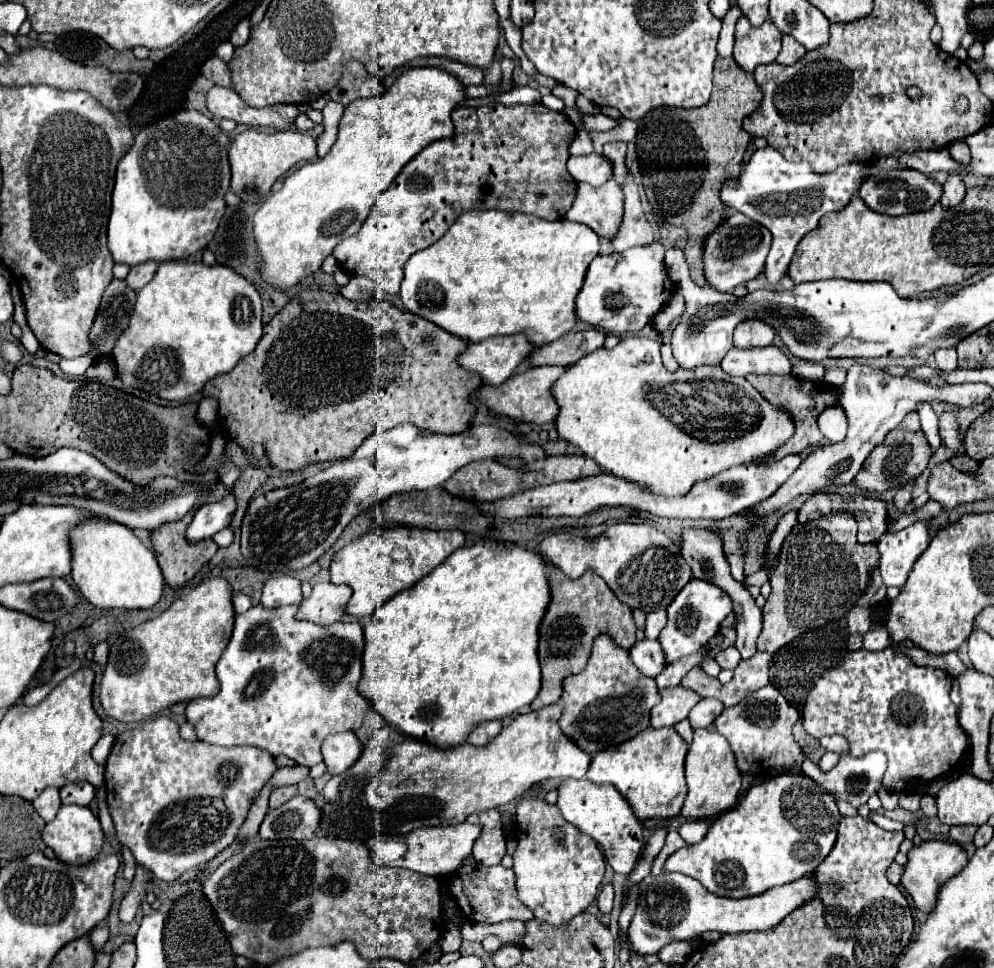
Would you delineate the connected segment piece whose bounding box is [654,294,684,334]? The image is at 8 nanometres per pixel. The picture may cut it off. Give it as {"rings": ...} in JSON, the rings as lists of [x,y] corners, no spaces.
{"rings":[[[674,294],[660,310],[658,310],[658,316],[654,316],[654,322],[656,322],[656,328],[658,332],[662,334],[672,320],[678,320],[684,312],[684,298],[680,294]]]}

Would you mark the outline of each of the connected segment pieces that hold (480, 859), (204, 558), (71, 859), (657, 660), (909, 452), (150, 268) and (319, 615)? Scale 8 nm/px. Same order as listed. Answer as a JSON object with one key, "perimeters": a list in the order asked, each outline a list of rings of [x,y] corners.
{"perimeters":[[[[498,810],[490,812],[474,812],[466,818],[470,824],[482,826],[482,836],[478,842],[474,842],[474,858],[478,864],[494,866],[500,864],[500,860],[506,854],[506,840],[502,836],[502,818]]],[[[192,508],[182,520],[178,522],[166,522],[162,526],[158,526],[156,530],[150,532],[150,542],[152,542],[152,548],[154,548],[154,554],[158,558],[158,564],[162,568],[162,574],[164,574],[164,580],[172,586],[172,588],[180,588],[184,586],[190,578],[194,578],[194,574],[202,568],[202,564],[206,564],[218,550],[218,544],[214,540],[202,540],[198,544],[190,544],[186,540],[186,528],[190,526],[190,520],[194,518],[194,512],[196,508]]],[[[62,806],[52,822],[46,824],[42,830],[42,840],[46,846],[50,846],[58,858],[62,858],[68,864],[82,866],[92,862],[104,844],[104,830],[100,820],[90,812],[86,806]]],[[[648,638],[638,640],[630,648],[630,656],[632,656],[632,662],[636,664],[636,668],[644,676],[656,678],[668,666],[666,656],[662,656],[662,646],[658,644],[658,640],[648,640]]],[[[908,414],[898,428],[888,432],[884,442],[874,448],[870,458],[866,458],[862,470],[856,476],[856,484],[864,490],[874,490],[874,492],[884,492],[890,488],[900,488],[904,482],[910,478],[916,478],[924,472],[928,466],[928,460],[931,459],[932,450],[922,428],[918,414]]],[[[148,260],[146,264],[138,264],[134,268],[130,268],[130,274],[126,276],[126,282],[132,290],[140,290],[146,282],[150,282],[156,274],[156,268],[158,268],[158,262],[152,262]]],[[[320,582],[312,588],[312,594],[302,600],[300,610],[296,614],[298,620],[308,620],[320,626],[328,626],[340,622],[344,618],[344,608],[352,596],[350,586]]]]}

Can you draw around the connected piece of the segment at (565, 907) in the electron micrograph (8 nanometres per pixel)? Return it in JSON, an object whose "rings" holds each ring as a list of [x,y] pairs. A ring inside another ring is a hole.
{"rings":[[[524,796],[516,808],[518,848],[514,852],[514,874],[518,898],[536,918],[562,926],[572,916],[584,912],[600,890],[604,878],[604,856],[598,844],[576,826],[566,822],[558,806],[550,806],[542,796]]]}

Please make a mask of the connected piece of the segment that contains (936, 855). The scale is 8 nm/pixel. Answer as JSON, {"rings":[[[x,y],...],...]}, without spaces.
{"rings":[[[924,840],[922,844],[914,846],[908,852],[908,862],[904,866],[904,874],[902,874],[900,882],[906,888],[906,892],[912,896],[916,908],[930,912],[936,904],[936,894],[940,890],[940,884],[944,884],[946,880],[956,876],[966,864],[968,864],[968,858],[966,858],[966,852],[962,850],[962,846],[958,846],[954,842],[946,842],[946,840]]]}

